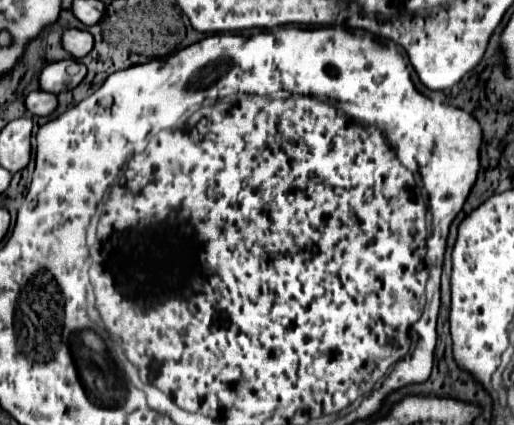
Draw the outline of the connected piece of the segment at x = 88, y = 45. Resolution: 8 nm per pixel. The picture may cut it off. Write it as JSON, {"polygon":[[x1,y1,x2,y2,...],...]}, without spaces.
{"polygon":[[69,28,61,34,61,44,63,48,73,56,73,58,81,58,85,54,91,52,93,48,93,36,85,30,79,30,79,28]]}

